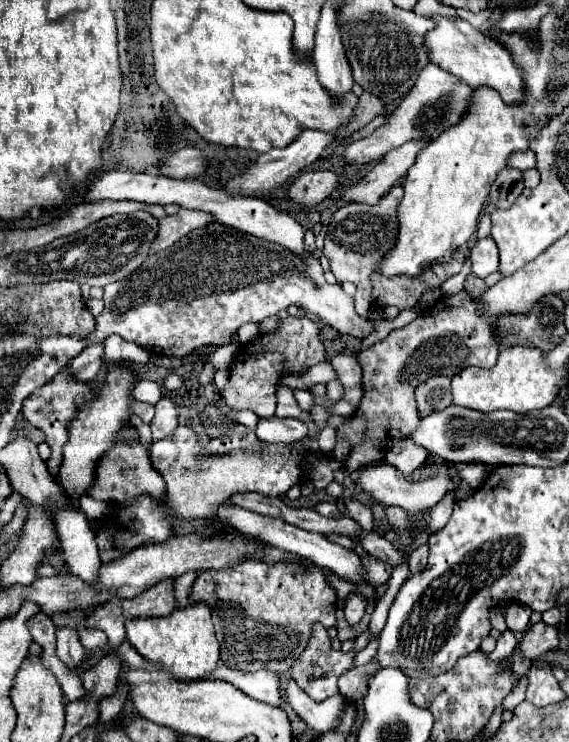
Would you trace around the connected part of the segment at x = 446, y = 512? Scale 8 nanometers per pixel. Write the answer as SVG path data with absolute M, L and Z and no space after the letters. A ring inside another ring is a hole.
M454 493L448 495L446 499L442 499L442 501L428 513L428 519L426 519L426 529L428 529L428 533L434 533L434 531L442 529L442 527L448 523L448 519L450 519L450 515L452 515L454 499L456 499Z

